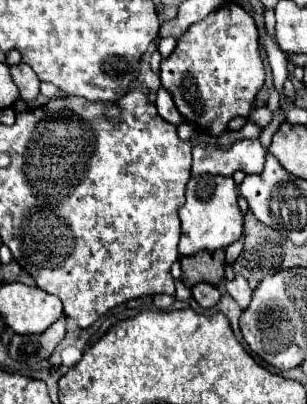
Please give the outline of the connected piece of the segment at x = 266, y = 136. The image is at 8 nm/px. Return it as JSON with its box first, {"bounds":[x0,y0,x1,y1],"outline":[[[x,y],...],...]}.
{"bounds":[259,112,285,148],"outline":[[[283,112],[279,114],[279,116],[275,116],[271,123],[265,127],[259,137],[259,140],[264,148],[268,148],[271,144],[272,137],[275,132],[278,130],[279,126],[285,122],[285,116],[283,116]]]}

